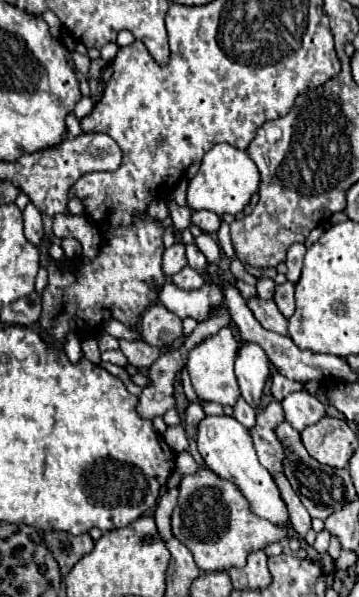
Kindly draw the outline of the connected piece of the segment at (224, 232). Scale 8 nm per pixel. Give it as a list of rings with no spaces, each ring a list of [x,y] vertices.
[[[222,221],[222,225],[220,225],[220,229],[218,229],[218,243],[220,243],[220,247],[222,247],[222,253],[224,253],[228,259],[234,259],[234,257],[236,257],[236,255],[234,255],[232,241],[230,241],[230,227],[228,227],[228,223],[224,223],[224,221]]]

